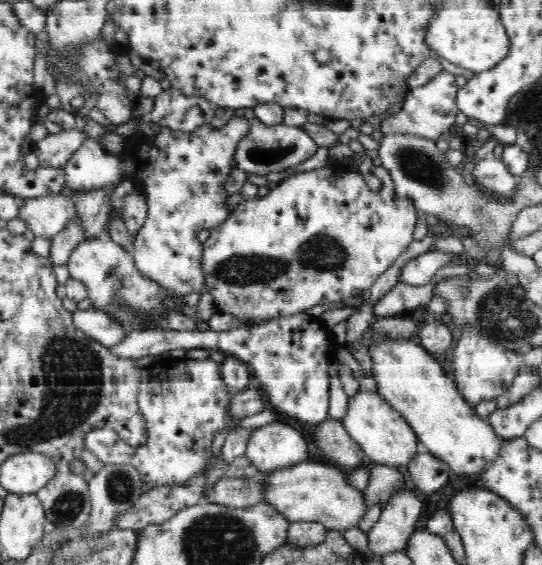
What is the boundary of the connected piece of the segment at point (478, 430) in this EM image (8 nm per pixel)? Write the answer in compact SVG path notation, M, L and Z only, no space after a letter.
M376 338L374 343L376 343L376 349L371 350L370 358L372 377L378 383L377 393L407 419L412 430L415 430L418 435L422 449L448 463L451 473L456 476L472 476L472 474L482 476L488 466L500 458L502 446L504 446L504 439L495 432L489 419L476 414L475 407L466 402L459 393L454 377L450 376L442 368L441 362L418 341L395 339L379 342L379 338Z

